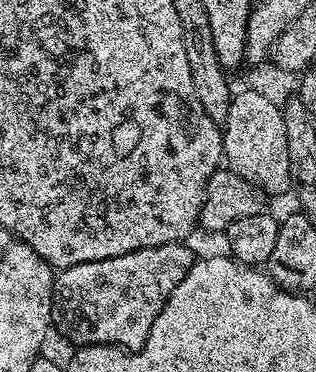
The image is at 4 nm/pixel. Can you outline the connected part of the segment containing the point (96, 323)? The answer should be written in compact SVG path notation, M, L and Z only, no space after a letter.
M187 243L150 246L122 254L118 258L106 258L94 262L82 262L69 268L61 268L55 273L52 282L52 328L60 331L72 346L98 346L109 344L112 348L122 348L125 352L142 350L154 318L162 314L162 306L174 294L178 282L186 278L192 269L194 255Z

